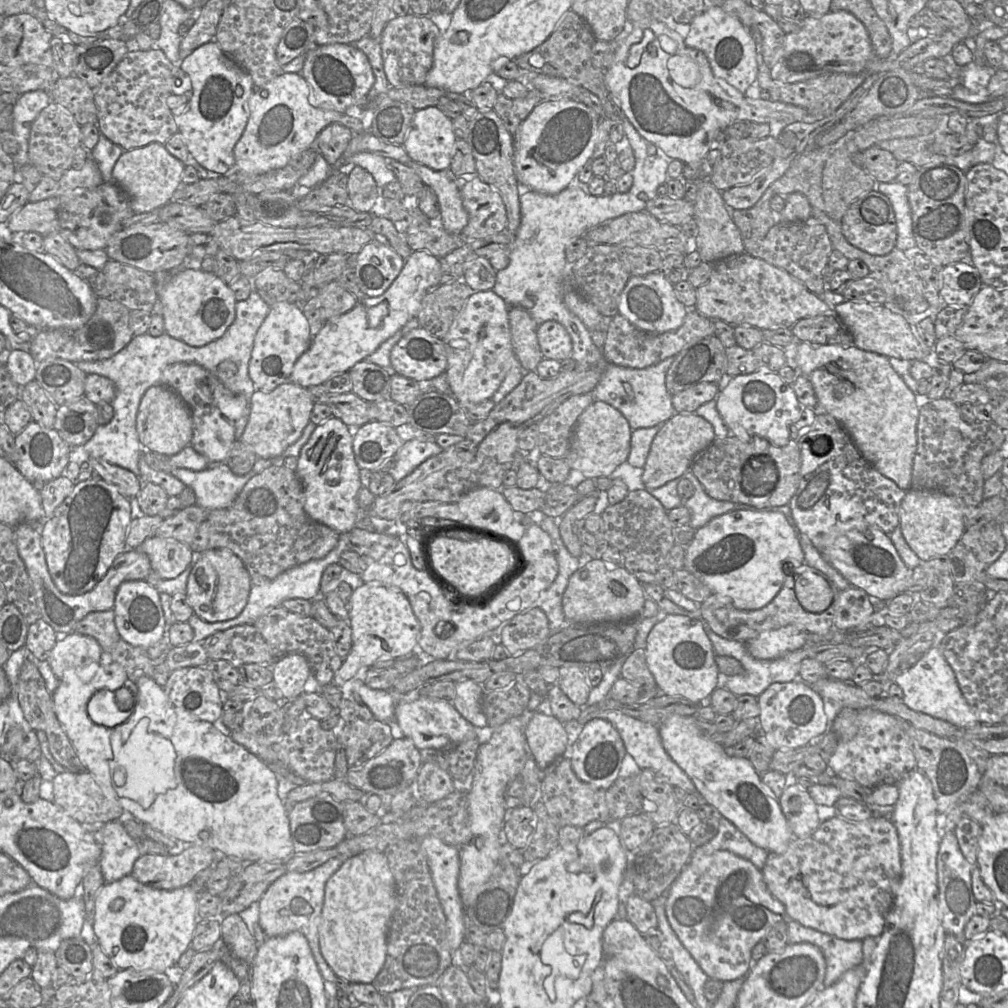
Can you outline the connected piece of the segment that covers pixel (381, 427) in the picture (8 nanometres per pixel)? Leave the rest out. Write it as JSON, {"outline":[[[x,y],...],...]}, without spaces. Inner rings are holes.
{"outline":[[[380,421],[360,426],[353,436],[353,451],[360,469],[373,470],[385,459],[394,456],[404,441],[395,427]]]}

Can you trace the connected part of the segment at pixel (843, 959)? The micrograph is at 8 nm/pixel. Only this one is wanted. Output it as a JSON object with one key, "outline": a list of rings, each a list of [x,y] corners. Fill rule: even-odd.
{"outline":[[[792,919],[787,920],[788,941],[810,943],[818,947],[826,960],[823,986],[834,984],[845,972],[863,962],[862,940],[844,940],[833,935],[806,927]]]}

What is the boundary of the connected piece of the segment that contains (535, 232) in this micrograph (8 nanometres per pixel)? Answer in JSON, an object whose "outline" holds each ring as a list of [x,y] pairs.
{"outline":[[[624,117],[622,123],[624,133],[628,138],[635,157],[635,166],[633,170],[627,172],[631,173],[633,176],[633,184],[630,190],[626,193],[618,192],[612,195],[603,194],[601,196],[593,196],[588,193],[587,185],[579,183],[578,179],[576,179],[574,181],[575,184],[570,184],[557,194],[548,195],[528,190],[519,184],[521,210],[520,226],[510,244],[509,264],[506,268],[497,271],[496,282],[492,289],[495,294],[506,302],[509,308],[524,308],[538,325],[549,320],[554,320],[562,324],[572,339],[571,358],[577,364],[574,370],[584,371],[589,368],[598,368],[602,370],[606,360],[602,350],[593,343],[591,331],[564,304],[564,293],[567,289],[573,288],[570,280],[570,264],[566,260],[565,249],[573,240],[583,236],[593,227],[626,213],[645,210],[647,201],[658,196],[658,187],[664,185],[669,178],[668,164],[670,160],[663,154],[660,148],[643,138],[626,117]]]}

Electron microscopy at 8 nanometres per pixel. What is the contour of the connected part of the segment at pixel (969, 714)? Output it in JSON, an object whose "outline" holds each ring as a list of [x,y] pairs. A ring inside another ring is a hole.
{"outline":[[[932,646],[913,666],[899,673],[895,679],[903,690],[903,703],[913,711],[948,721],[959,728],[981,724],[964,698],[955,673],[939,646]]]}

